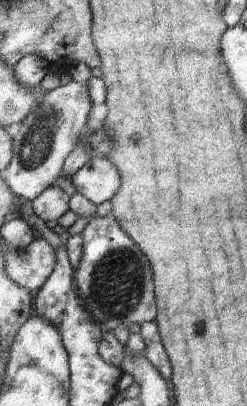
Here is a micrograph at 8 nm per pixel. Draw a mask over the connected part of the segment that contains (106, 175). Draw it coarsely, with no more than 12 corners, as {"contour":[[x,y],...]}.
{"contour":[[91,157],[71,177],[75,191],[99,205],[120,177],[107,158]]}

